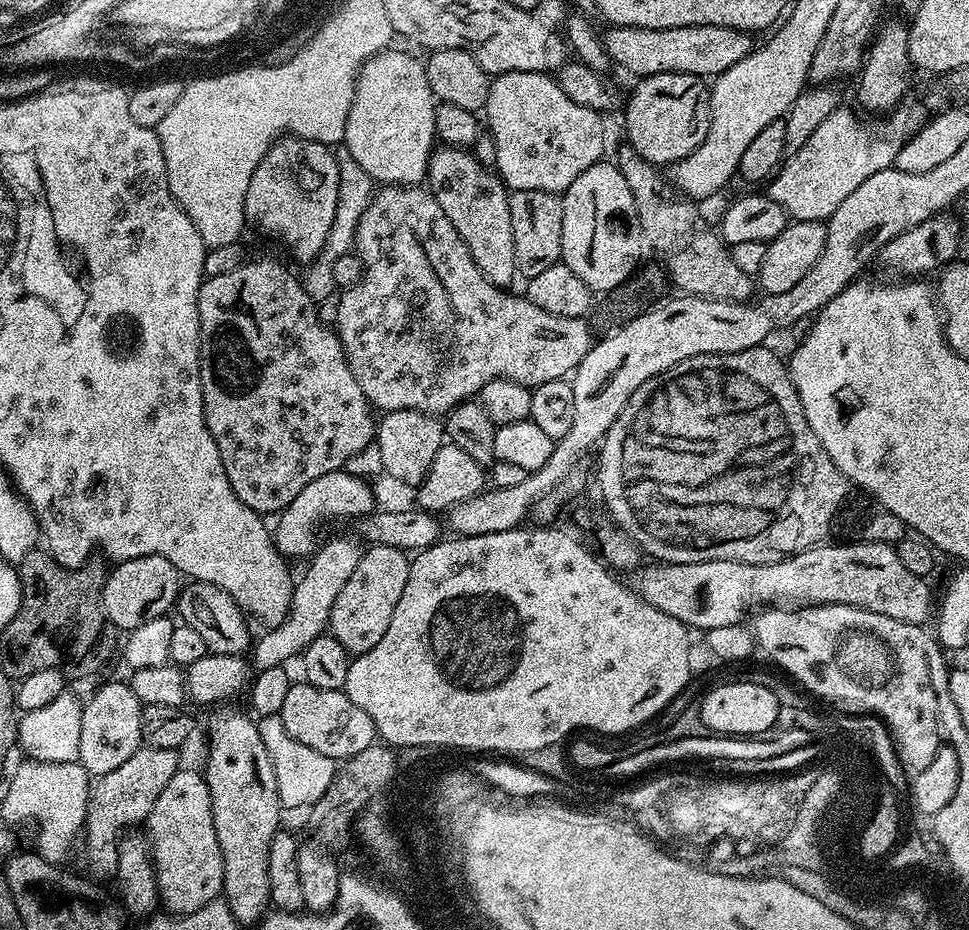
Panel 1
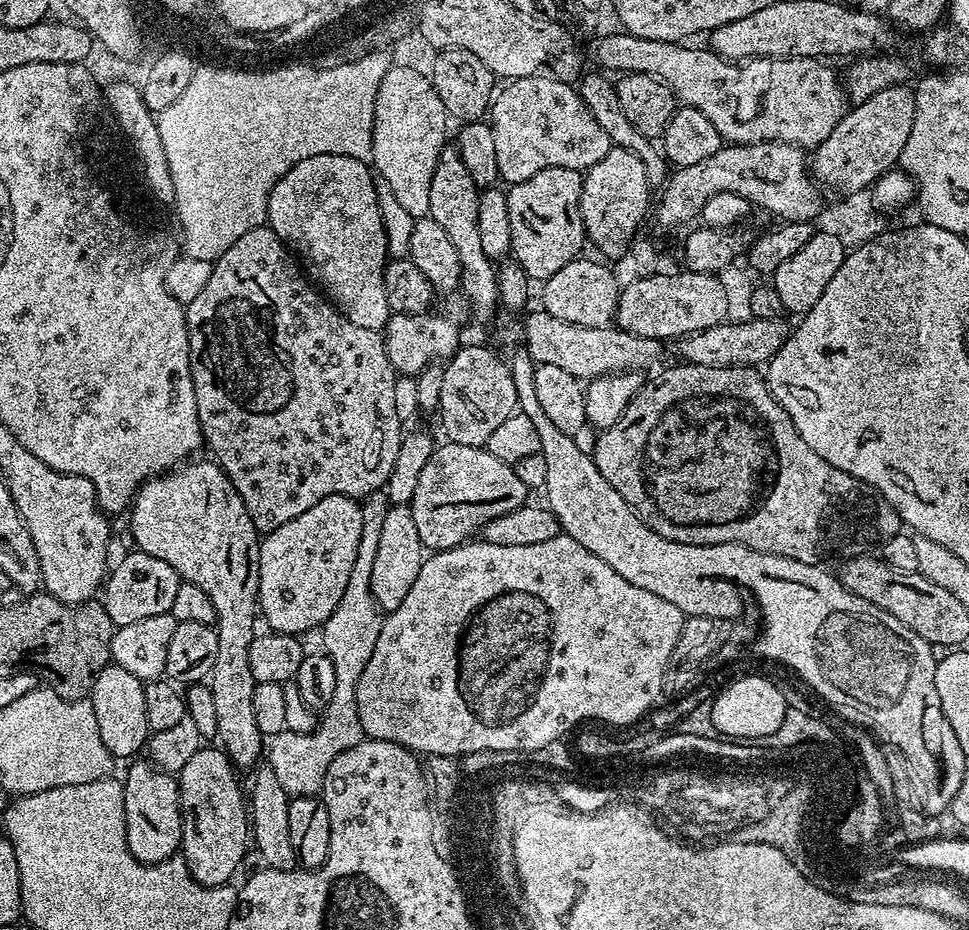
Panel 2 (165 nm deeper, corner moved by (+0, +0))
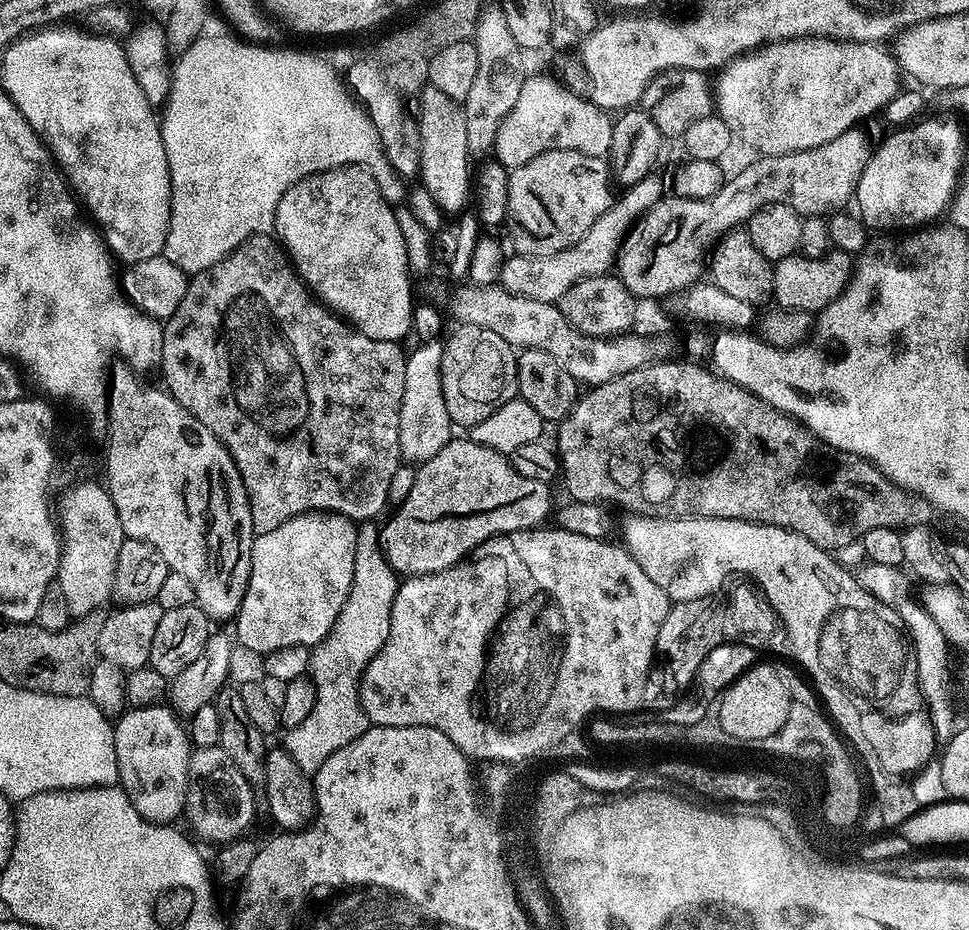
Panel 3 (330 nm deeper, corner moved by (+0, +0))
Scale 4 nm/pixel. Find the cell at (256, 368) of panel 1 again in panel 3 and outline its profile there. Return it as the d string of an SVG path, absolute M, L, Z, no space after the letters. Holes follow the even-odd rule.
M253 237L237 248L225 260L220 260L204 272L195 273L188 281L188 289L178 310L163 321L164 337L158 354L164 371L163 387L218 438L226 448L242 482L246 486L248 505L252 515L252 531L256 536L270 534L282 522L309 512L337 512L353 522L372 522L383 508L389 507L390 481L394 470L402 463L399 450L399 411L405 390L407 355L401 345L392 340L375 340L356 331L351 324L325 308L312 295L307 284L296 275L283 247L275 239Z

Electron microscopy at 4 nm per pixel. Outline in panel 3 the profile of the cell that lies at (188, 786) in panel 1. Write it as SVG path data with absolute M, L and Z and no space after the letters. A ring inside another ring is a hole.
M218 746L197 748L193 751L188 767L188 789L184 812L192 828L204 840L232 842L252 824L252 815L258 804L257 789L238 769L232 767L230 758Z

